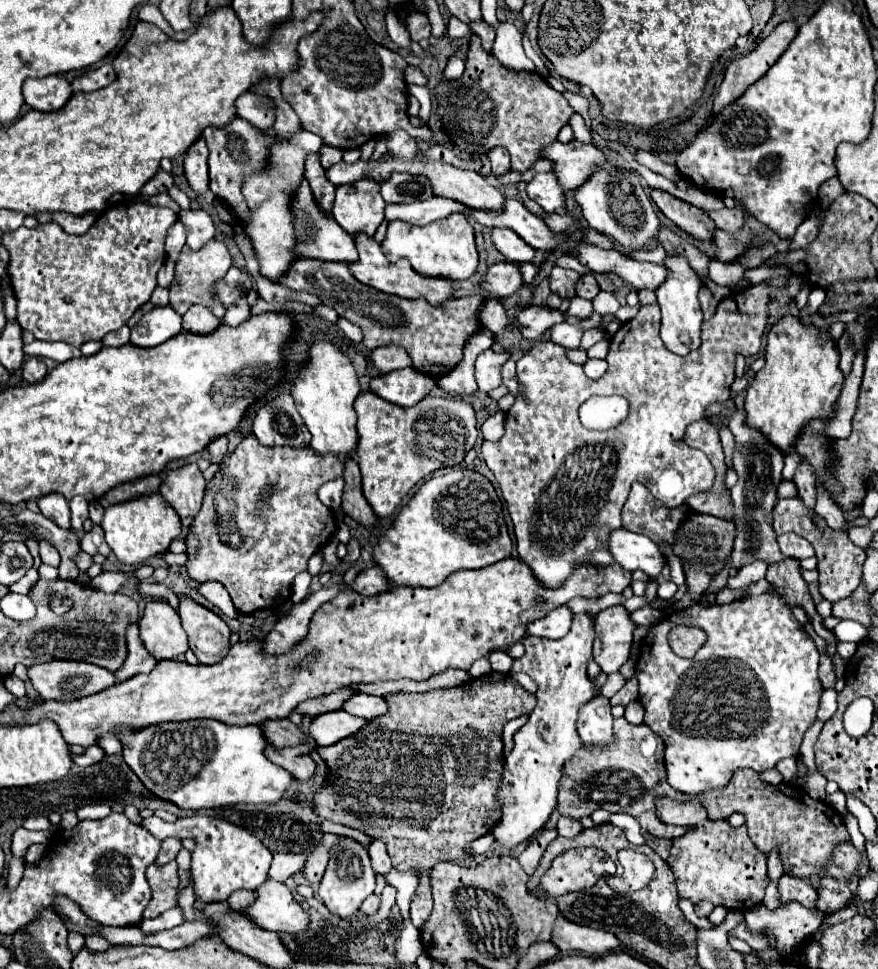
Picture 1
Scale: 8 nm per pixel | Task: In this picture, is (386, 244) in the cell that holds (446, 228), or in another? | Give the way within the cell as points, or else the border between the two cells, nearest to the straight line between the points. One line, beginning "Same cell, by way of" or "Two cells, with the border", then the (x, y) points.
Same cell, by way of (427, 242)

